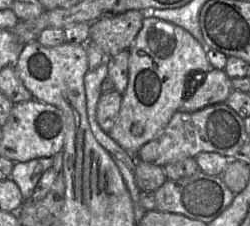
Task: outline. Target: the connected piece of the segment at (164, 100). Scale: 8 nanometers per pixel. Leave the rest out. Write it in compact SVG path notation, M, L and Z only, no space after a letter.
M146 16L138 35L129 49L129 79L125 92L122 94L122 102L119 114L109 135L128 153L136 155L139 149L156 138L168 125L173 114L178 111L183 101L189 97L186 92L194 86L194 76L200 72L201 76L196 83L203 78L203 73L214 69L207 57L207 47L199 42L192 34L182 27L168 21L152 16Z

